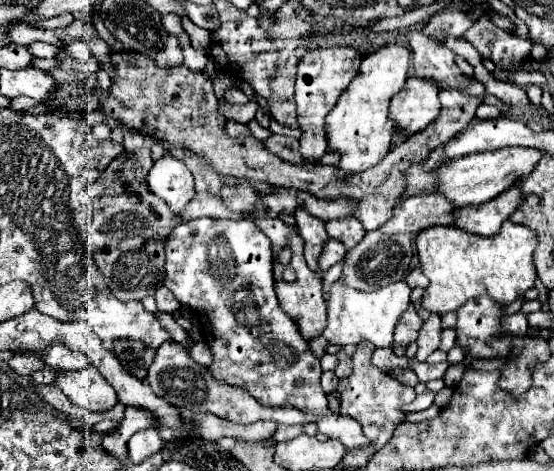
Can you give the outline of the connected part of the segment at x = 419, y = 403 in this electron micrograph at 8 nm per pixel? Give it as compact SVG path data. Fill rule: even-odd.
M424 391L422 395L416 395L416 399L408 405L402 405L402 413L414 413L414 411L424 411L432 405L434 401L434 393L432 391Z

